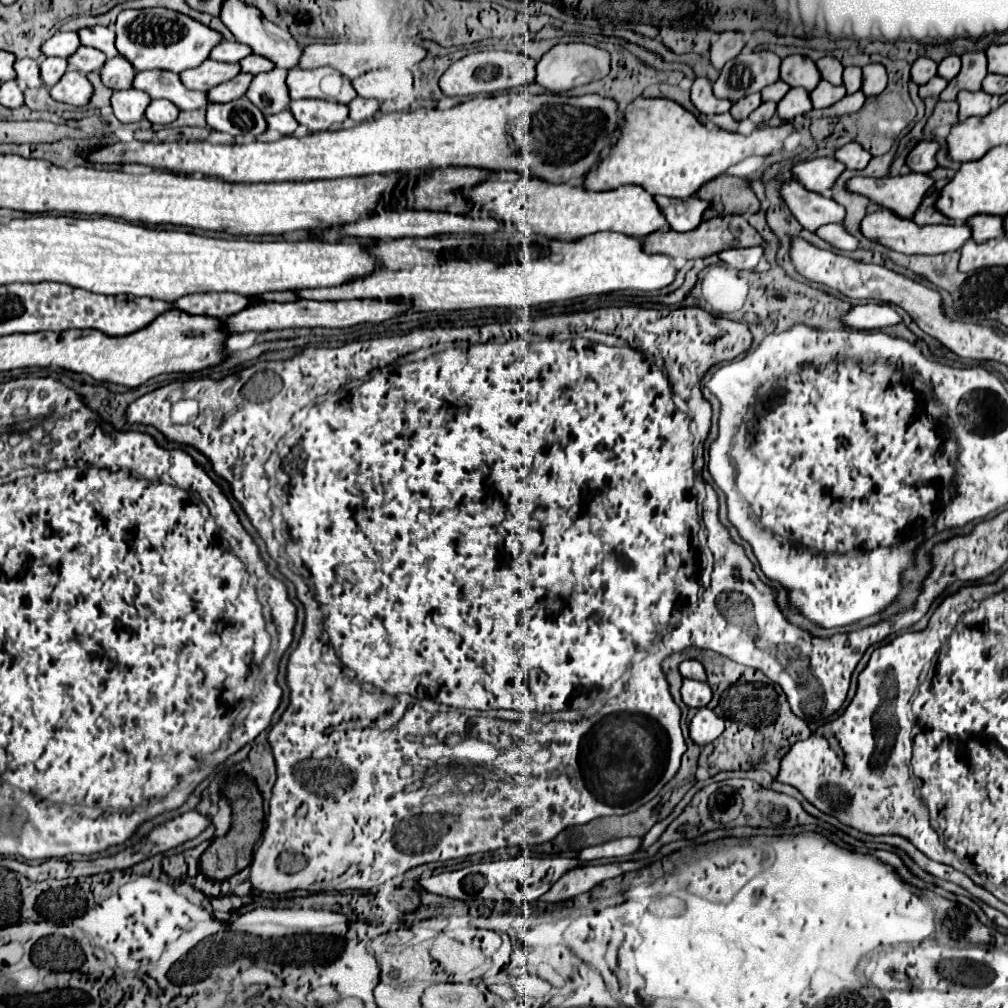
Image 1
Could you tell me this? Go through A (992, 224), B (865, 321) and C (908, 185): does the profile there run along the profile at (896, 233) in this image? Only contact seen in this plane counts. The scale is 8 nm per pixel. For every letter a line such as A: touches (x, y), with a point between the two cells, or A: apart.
A: touches (971, 229)
B: apart
C: touches (897, 213)

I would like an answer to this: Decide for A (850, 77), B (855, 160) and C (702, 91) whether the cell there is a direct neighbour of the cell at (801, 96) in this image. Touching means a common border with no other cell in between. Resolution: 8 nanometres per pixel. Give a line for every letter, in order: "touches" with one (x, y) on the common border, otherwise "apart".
A: apart
B: apart
C: apart

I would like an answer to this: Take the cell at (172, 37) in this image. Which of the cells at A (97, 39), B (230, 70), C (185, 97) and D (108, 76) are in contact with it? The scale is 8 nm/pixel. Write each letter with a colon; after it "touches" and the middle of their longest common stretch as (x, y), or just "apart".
A: touches (115, 41)
B: touches (194, 66)
C: touches (159, 69)
D: touches (129, 62)

